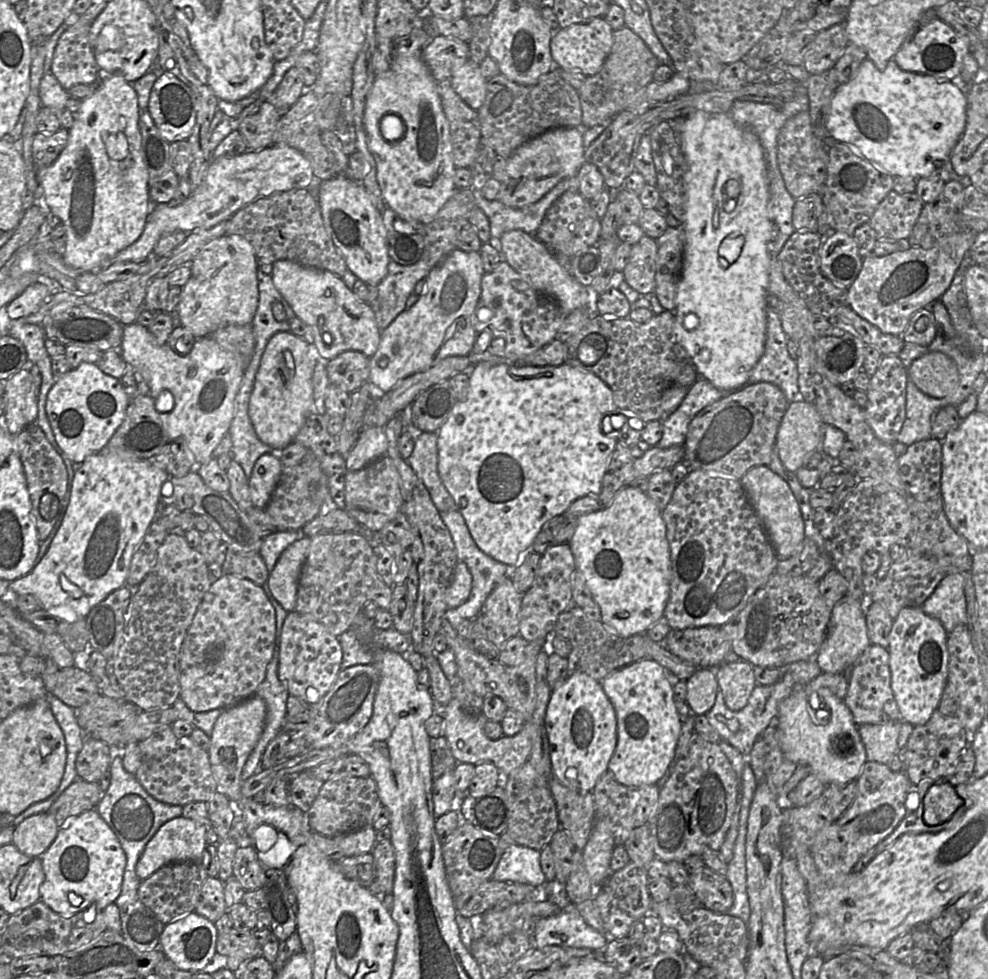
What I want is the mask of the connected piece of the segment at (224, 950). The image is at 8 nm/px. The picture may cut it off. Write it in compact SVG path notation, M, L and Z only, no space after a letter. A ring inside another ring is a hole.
M232 928L228 933L218 934L216 953L249 961L261 956L261 947L255 940L252 931L239 931Z

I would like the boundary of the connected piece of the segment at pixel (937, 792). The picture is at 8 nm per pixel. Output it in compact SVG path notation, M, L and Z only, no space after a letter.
M947 783L932 785L923 802L923 820L930 826L946 822L963 805L954 787Z

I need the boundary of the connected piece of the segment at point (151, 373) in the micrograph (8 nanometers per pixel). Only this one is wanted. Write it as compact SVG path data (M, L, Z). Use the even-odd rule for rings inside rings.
M138 323L124 326L120 353L127 364L141 371L155 402L163 391L172 394L172 410L159 413L170 441L184 441L195 463L212 459L213 450L228 434L234 417L235 399L245 371L240 357L210 336L198 337L191 352L181 356L167 343L158 344L148 328Z

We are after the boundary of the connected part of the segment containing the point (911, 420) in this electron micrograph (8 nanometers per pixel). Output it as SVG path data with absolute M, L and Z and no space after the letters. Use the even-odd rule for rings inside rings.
M913 381L906 383L906 413L897 442L909 446L915 442L932 437L932 415L940 408L952 405L958 407L971 393L972 389L964 389L959 383L953 393L944 398L933 398L924 394Z

